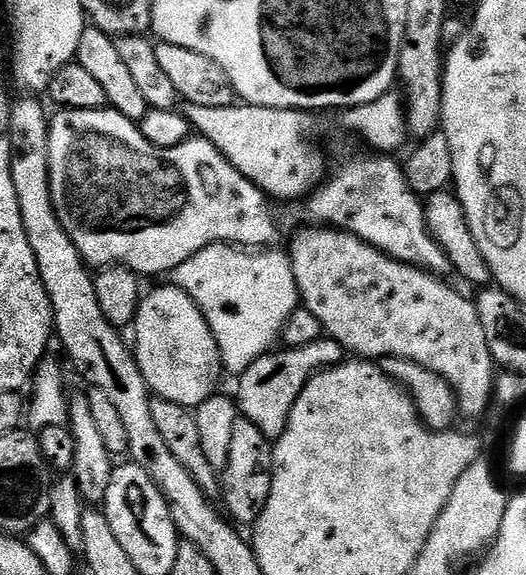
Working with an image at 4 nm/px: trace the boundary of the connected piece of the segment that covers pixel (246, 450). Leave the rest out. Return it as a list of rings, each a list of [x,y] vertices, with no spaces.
[[[237,417],[234,421],[232,439],[230,440],[230,461],[226,461],[222,472],[222,500],[227,518],[233,524],[248,523],[255,525],[260,519],[262,509],[272,488],[272,447],[270,440],[264,436],[262,429],[254,421]]]

